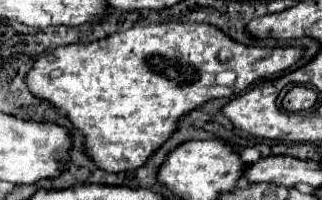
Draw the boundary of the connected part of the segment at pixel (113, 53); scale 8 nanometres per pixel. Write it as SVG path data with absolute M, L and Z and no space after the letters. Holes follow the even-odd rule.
M137 23L127 31L117 31L115 35L99 41L43 51L43 55L35 59L31 71L27 73L25 83L35 97L47 99L57 111L65 113L65 117L77 131L83 133L85 153L95 161L99 169L119 173L141 167L147 157L175 131L175 123L183 113L215 97L233 97L259 79L285 71L299 57L301 51L293 47L245 47L241 43L235 43L233 39L227 39L223 31L205 23ZM225 69L233 69L237 73L233 87L221 87L215 83L215 75Z

